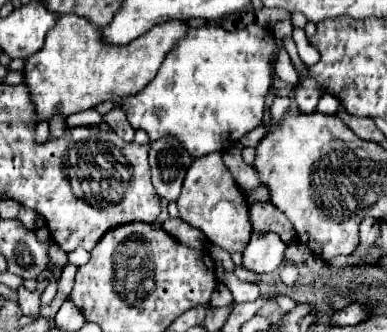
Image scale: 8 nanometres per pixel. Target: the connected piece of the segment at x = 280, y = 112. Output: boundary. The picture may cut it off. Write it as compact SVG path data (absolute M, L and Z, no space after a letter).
M276 98L274 104L270 106L272 118L274 118L274 120L280 120L280 118L288 112L288 106L290 106L290 98Z

